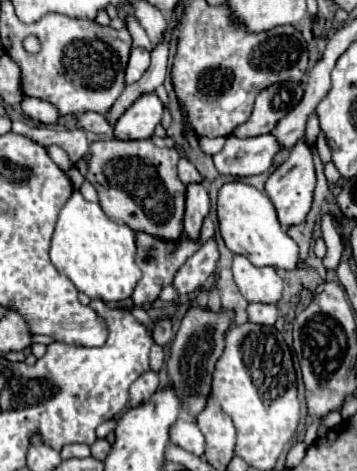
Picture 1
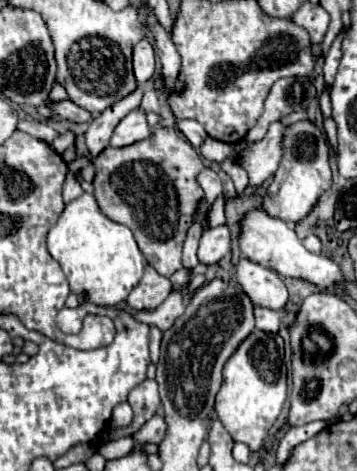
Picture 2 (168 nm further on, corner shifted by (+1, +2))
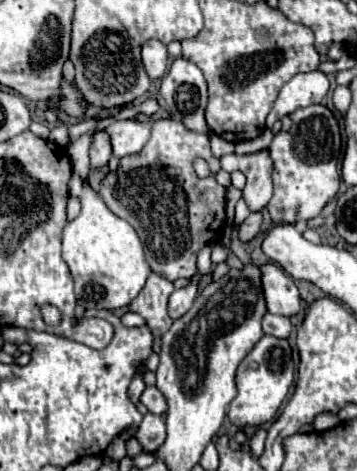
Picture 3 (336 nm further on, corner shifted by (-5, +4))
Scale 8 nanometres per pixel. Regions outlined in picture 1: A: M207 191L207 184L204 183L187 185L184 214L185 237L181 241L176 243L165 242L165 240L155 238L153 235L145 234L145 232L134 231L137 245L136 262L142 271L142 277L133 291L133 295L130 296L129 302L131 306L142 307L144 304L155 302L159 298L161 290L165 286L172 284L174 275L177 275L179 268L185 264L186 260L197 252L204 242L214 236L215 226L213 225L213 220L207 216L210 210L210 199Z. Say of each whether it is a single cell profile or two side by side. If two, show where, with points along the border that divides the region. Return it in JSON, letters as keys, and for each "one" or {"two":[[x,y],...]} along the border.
{"A":{"two":[[207,216],[202,222],[198,240],[193,241],[185,237]]}}

